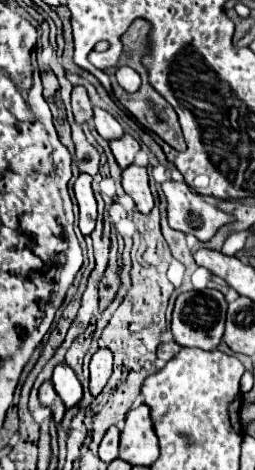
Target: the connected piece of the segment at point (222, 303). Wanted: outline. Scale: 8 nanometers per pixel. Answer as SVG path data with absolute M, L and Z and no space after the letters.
M204 289L180 293L172 313L172 337L180 347L198 347L204 351L212 351L222 341L224 319L226 319L226 299L220 291Z

